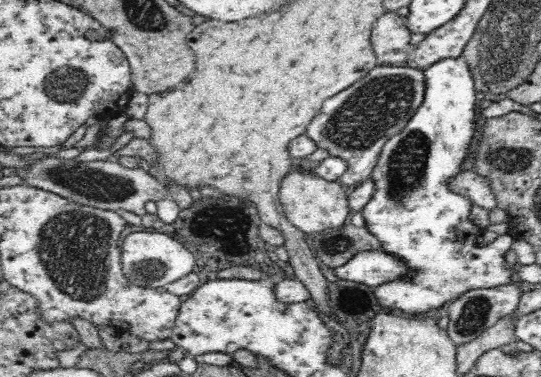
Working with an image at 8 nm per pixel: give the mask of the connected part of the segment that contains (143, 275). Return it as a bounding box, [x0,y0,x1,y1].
[121,232,194,287]

